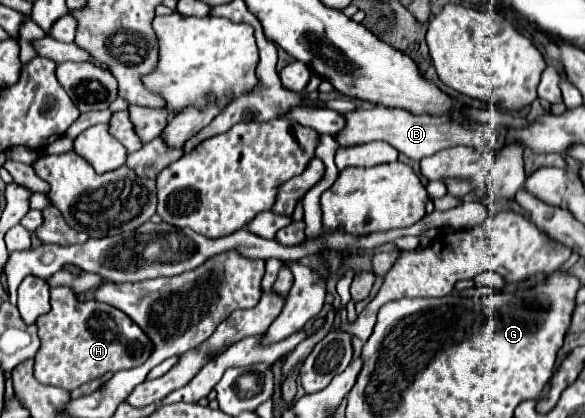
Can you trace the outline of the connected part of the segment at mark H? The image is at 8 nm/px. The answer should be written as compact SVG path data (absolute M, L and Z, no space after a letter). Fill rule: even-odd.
M68 286L52 288L50 294L52 310L36 320L42 346L36 354L34 374L42 384L72 392L102 374L136 368L150 356L150 338L120 310L96 300L78 302Z

